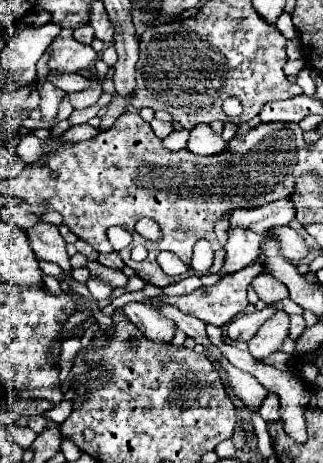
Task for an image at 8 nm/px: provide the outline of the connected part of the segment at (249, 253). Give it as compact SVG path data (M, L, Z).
M229 227L227 243L225 243L225 251L227 251L225 265L219 273L213 275L213 283L211 283L211 277L207 277L207 275L201 277L203 285L215 285L215 281L219 281L223 275L235 273L235 271L255 263L259 257L259 243L263 243L263 235L243 229L243 227Z

